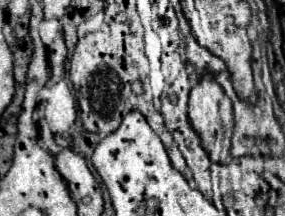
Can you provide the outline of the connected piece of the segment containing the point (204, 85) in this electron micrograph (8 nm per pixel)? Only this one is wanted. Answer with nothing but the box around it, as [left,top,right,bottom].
[189,73,233,163]

